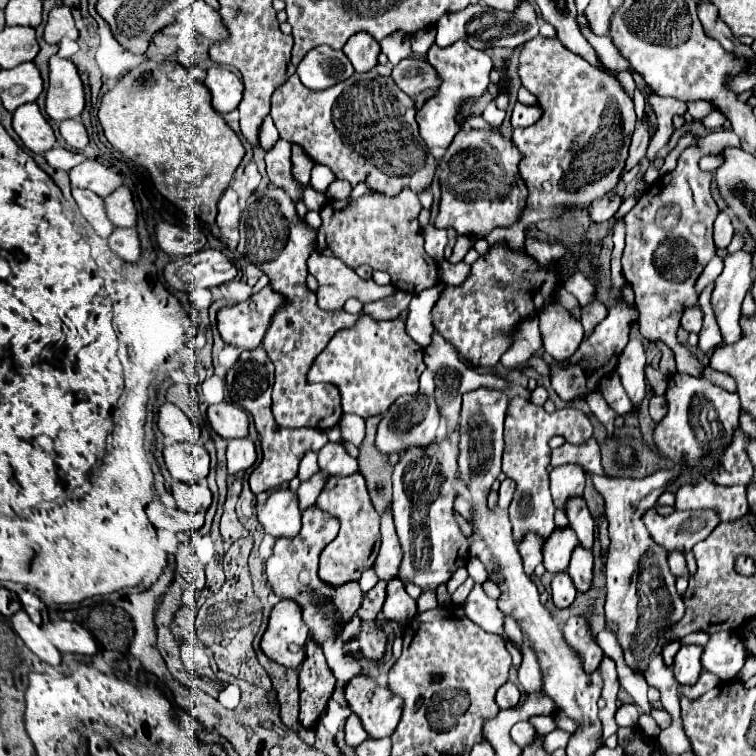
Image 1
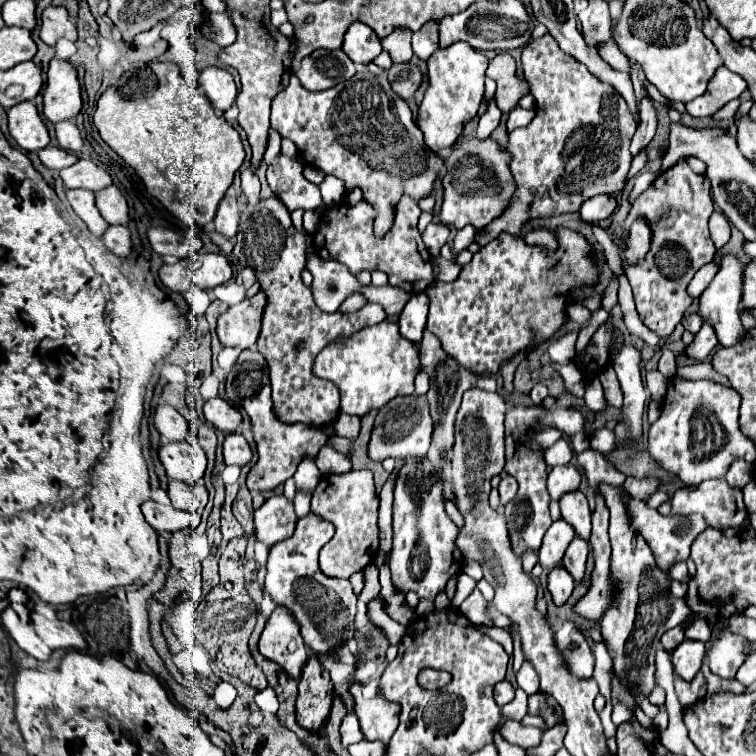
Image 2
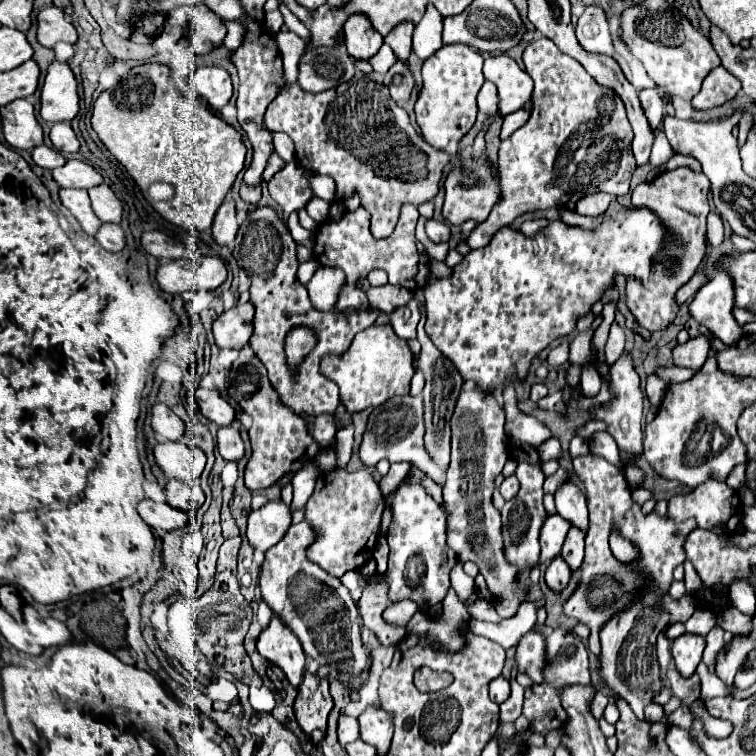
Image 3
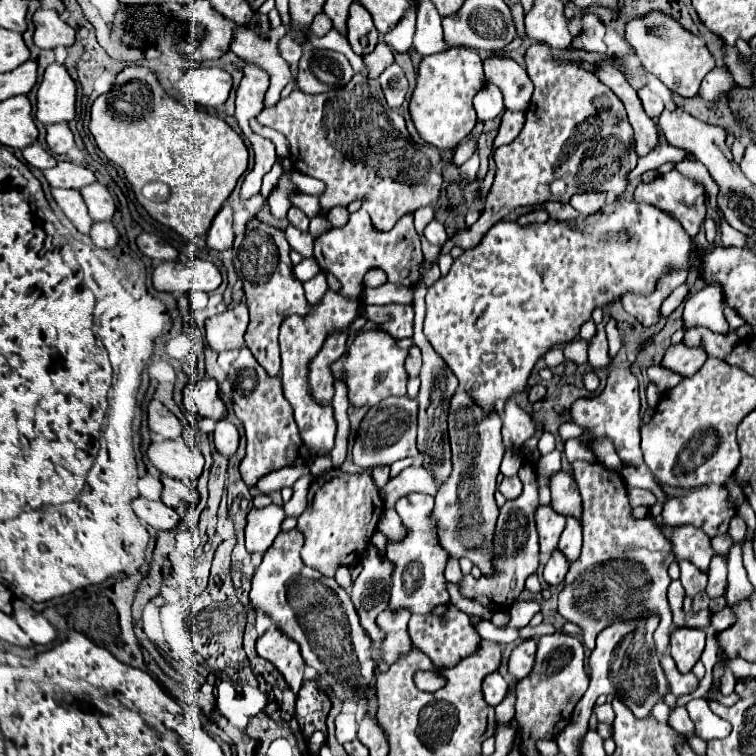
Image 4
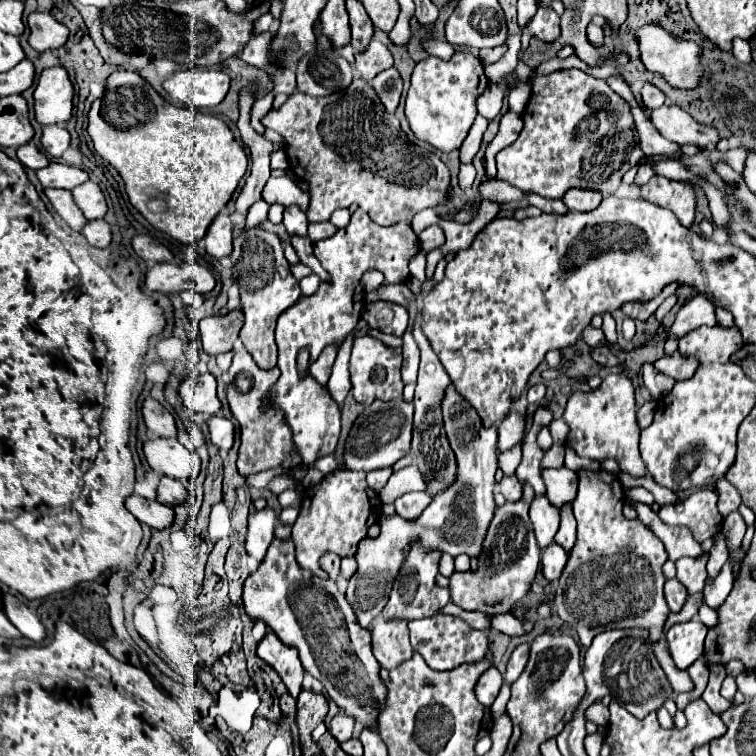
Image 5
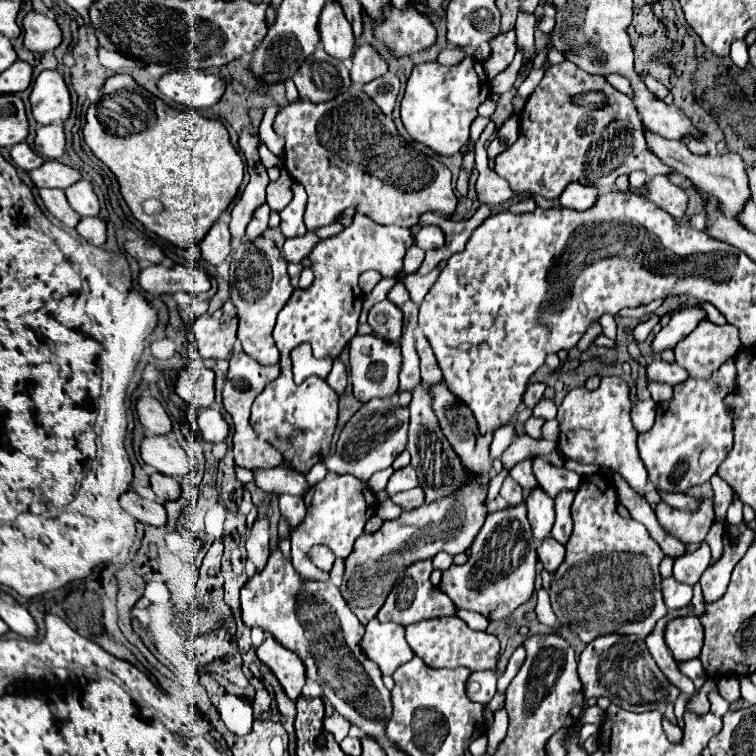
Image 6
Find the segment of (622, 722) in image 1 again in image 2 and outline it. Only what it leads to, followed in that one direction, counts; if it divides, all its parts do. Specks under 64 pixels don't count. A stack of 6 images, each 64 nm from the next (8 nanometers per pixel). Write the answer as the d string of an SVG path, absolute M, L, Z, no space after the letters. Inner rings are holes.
M616 702L614 706L612 706L612 722L618 726L618 724L622 724L624 720L628 720L628 716L632 714L632 710L628 708L628 706L624 706L624 704L620 704L620 702Z

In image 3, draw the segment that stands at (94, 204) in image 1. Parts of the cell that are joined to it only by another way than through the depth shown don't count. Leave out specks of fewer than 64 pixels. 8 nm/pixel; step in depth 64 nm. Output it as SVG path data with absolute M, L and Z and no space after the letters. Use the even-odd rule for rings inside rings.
M60 188L60 202L64 208L68 208L72 212L72 216L80 222L82 230L90 236L96 234L96 228L102 224L92 208L90 208L90 200L86 196L86 190L66 190L66 188Z

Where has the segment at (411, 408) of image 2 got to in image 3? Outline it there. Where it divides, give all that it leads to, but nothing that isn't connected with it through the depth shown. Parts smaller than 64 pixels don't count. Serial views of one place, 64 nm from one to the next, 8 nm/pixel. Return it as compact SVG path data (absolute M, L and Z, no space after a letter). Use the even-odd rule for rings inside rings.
M394 396L386 400L382 406L374 408L366 432L362 436L362 444L358 456L364 466L376 466L380 460L388 462L412 462L416 466L424 466L428 454L424 452L424 420L422 420L422 398L420 396Z

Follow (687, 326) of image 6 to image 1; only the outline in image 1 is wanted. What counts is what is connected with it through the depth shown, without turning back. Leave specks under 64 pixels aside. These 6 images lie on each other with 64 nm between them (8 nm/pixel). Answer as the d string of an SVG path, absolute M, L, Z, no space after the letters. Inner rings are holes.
M726 250L722 258L724 270L714 282L710 304L716 314L724 344L734 344L742 338L740 306L748 292L748 284L752 284L752 264L750 252L744 250L738 250L734 254Z

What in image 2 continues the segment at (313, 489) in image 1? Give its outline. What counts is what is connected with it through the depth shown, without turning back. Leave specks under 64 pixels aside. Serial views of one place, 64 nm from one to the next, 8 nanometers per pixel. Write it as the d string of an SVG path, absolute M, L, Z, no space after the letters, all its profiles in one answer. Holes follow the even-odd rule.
M302 492L296 494L296 498L294 498L294 510L296 510L296 516L298 516L298 518L302 518L304 514L310 512L310 508L308 508L310 496L312 496L312 494L302 494Z

